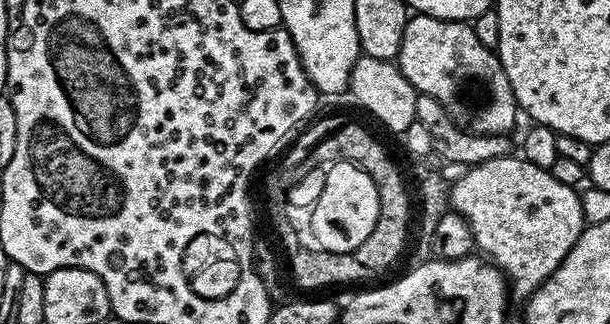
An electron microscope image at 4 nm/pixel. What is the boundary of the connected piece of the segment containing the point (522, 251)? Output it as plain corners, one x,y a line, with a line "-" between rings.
522,155
472,165
450,186
450,208
461,214
475,236
475,249
503,274
512,298
532,297
561,267
582,235
585,220
576,186
553,179
550,169
533,167

